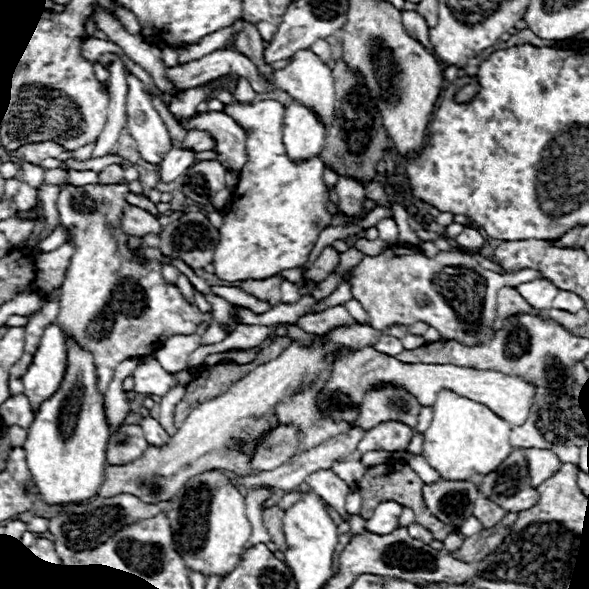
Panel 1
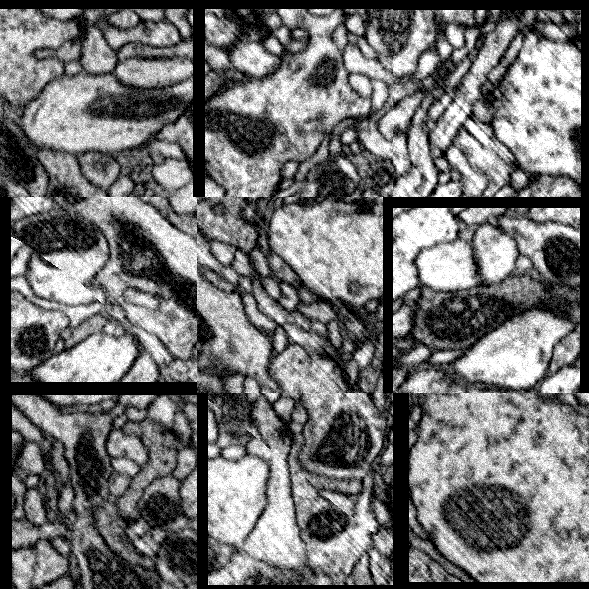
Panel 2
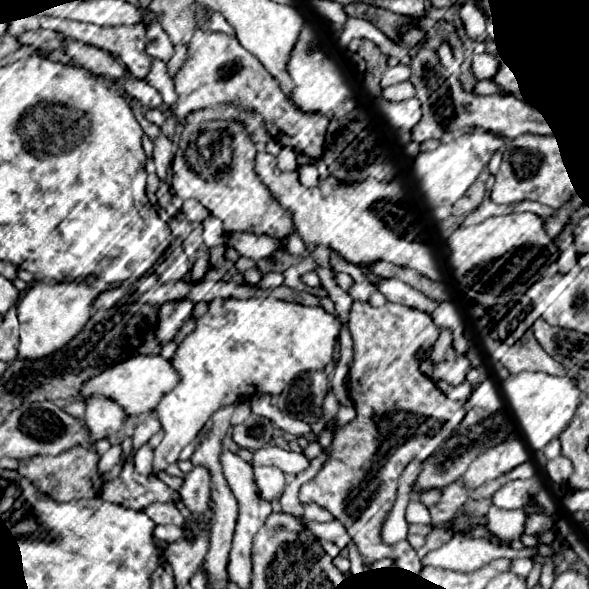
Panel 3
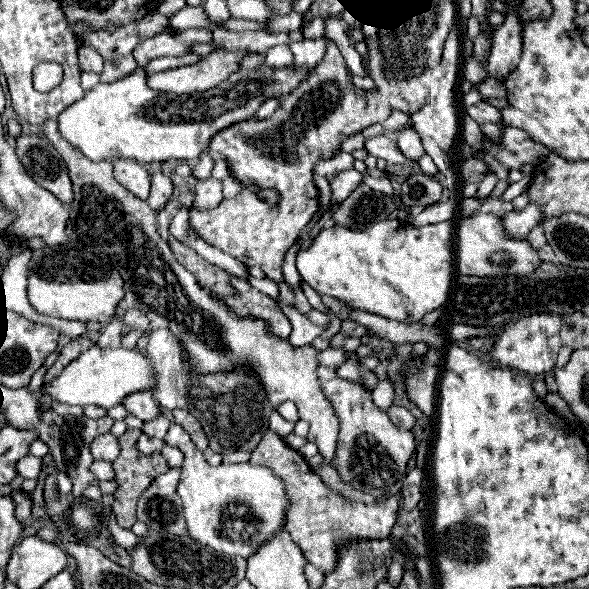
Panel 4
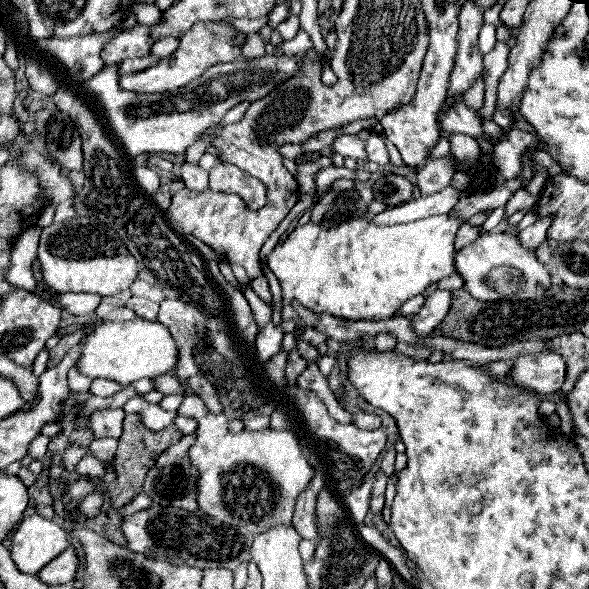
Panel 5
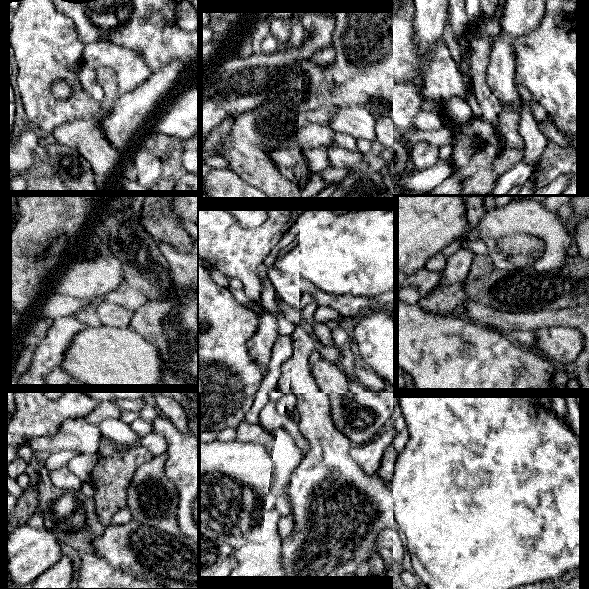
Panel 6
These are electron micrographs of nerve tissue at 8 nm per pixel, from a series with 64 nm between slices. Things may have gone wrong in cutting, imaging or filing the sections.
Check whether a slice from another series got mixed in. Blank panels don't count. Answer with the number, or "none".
none

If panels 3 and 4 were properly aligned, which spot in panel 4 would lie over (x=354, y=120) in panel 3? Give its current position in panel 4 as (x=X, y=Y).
(x=225, y=446)

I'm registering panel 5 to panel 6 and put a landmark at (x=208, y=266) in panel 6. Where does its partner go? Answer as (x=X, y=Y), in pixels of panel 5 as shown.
(x=216, y=254)

